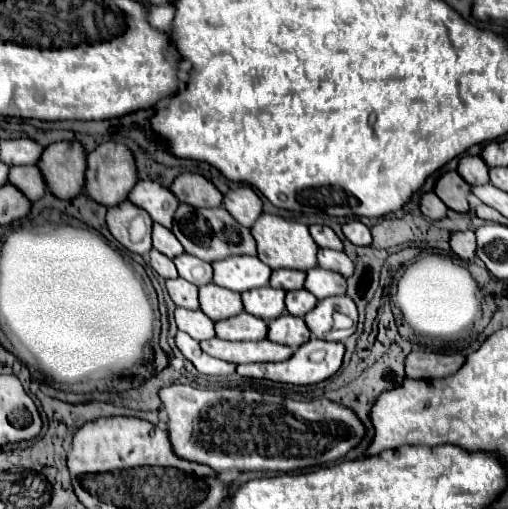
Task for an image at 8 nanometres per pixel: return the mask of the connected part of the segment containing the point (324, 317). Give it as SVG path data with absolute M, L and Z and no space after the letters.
M339 295L339 297L327 297L323 301L317 303L317 307L305 315L305 325L309 327L311 335L317 337L317 339L323 339L325 333L331 331L333 327L333 313L339 311L347 317L351 317L353 321L357 321L357 307L355 303L345 297L345 295Z

